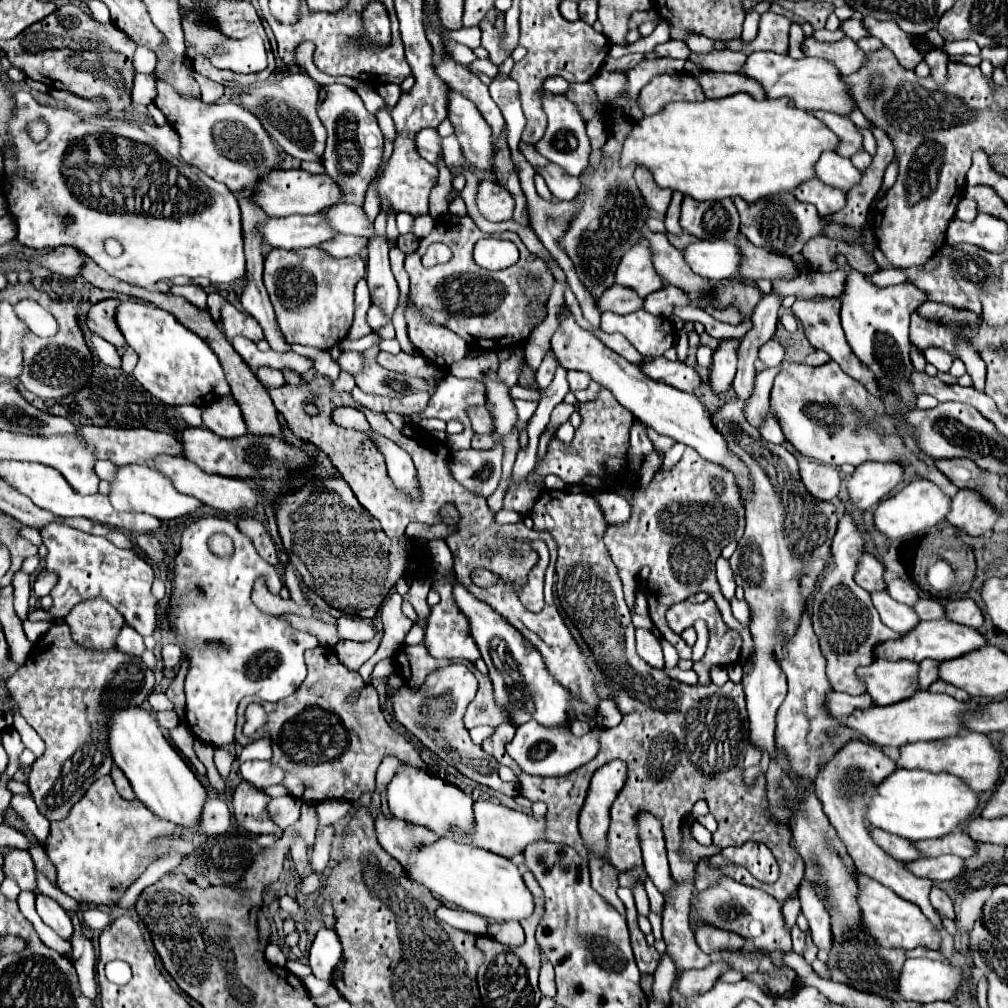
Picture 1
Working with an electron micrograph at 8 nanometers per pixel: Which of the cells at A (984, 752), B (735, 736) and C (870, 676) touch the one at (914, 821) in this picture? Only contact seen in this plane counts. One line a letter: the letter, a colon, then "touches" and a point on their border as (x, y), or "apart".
A: touches (940, 772)
B: apart
C: apart

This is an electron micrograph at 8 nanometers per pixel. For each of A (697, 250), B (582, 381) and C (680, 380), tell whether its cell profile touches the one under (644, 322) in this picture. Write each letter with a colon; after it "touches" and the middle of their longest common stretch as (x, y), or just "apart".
A: apart
B: apart
C: touches (655, 357)

